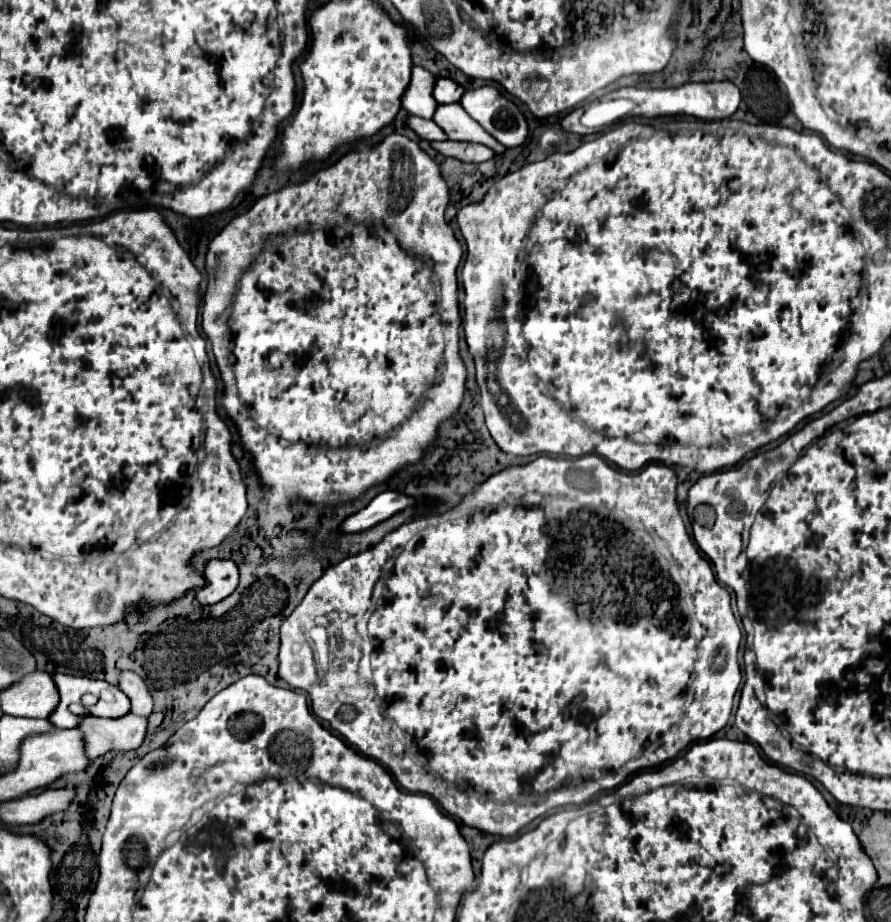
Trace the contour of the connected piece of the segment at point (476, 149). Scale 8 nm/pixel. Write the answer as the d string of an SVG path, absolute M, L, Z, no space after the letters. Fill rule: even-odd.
M431 142L431 146L449 158L457 158L461 162L487 162L495 156L495 152L483 144L469 144L469 142Z

